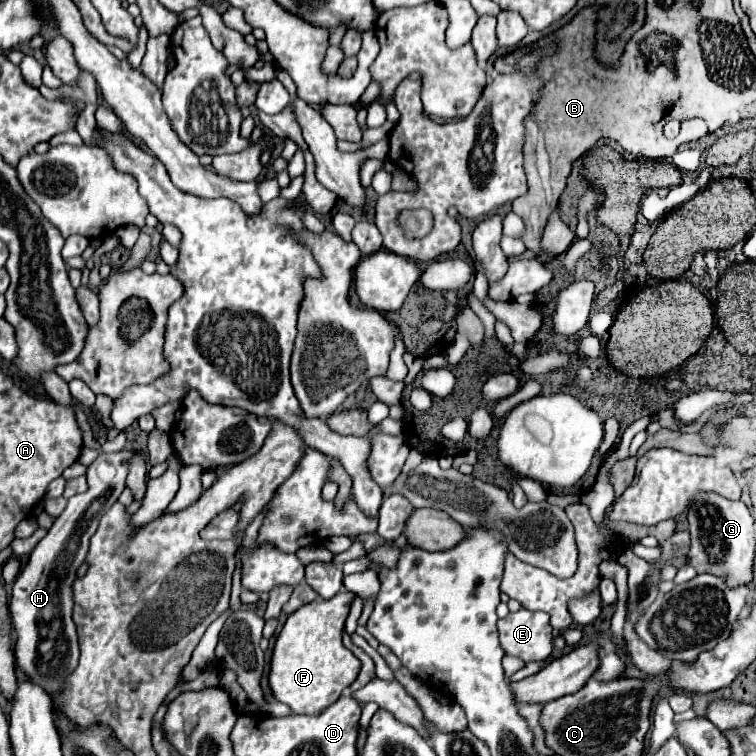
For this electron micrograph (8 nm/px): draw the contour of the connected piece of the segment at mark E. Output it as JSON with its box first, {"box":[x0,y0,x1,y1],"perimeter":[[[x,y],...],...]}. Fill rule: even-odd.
{"box":[498,609,552,661],"perimeter":[[[520,609],[518,613],[508,613],[508,617],[498,621],[498,635],[504,653],[510,657],[520,657],[522,661],[544,661],[552,653],[552,627],[546,613],[532,613],[526,609]]]}

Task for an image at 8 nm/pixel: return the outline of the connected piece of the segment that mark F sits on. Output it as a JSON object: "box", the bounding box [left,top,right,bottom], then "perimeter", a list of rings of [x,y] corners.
{"box":[268,589,360,715],"perimeter":[[[346,589],[330,601],[316,599],[288,615],[282,631],[276,637],[268,685],[276,701],[288,705],[298,715],[318,715],[330,707],[346,687],[356,679],[360,661],[342,645],[342,629],[354,595]]]}

